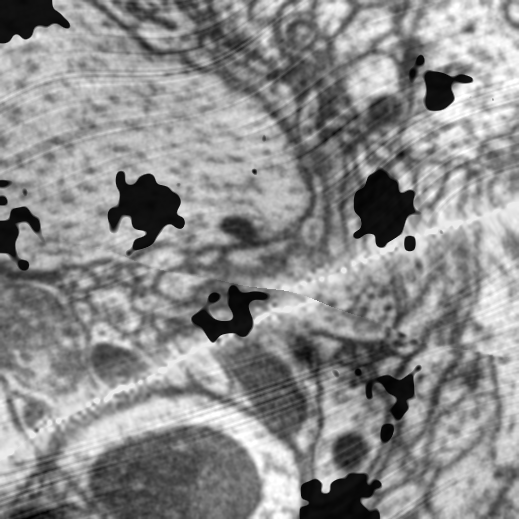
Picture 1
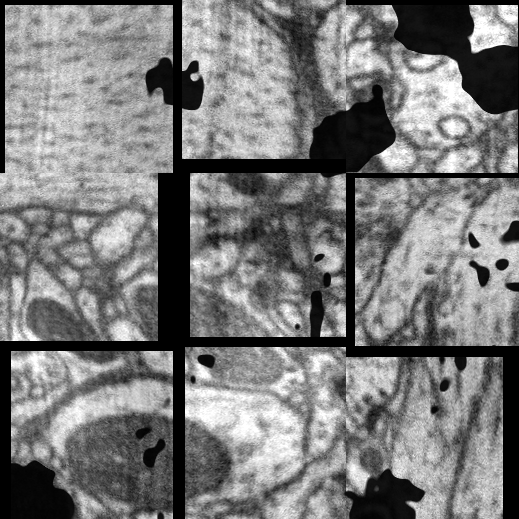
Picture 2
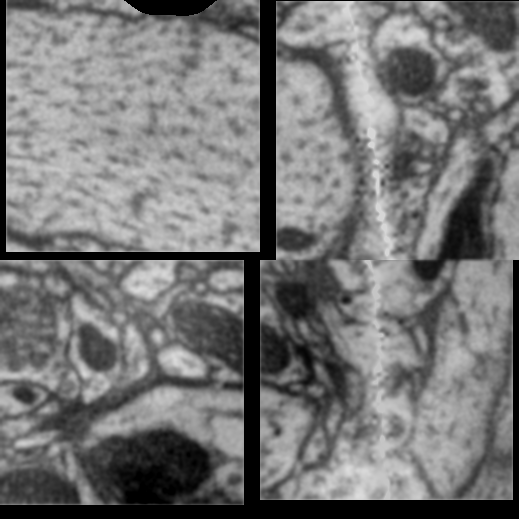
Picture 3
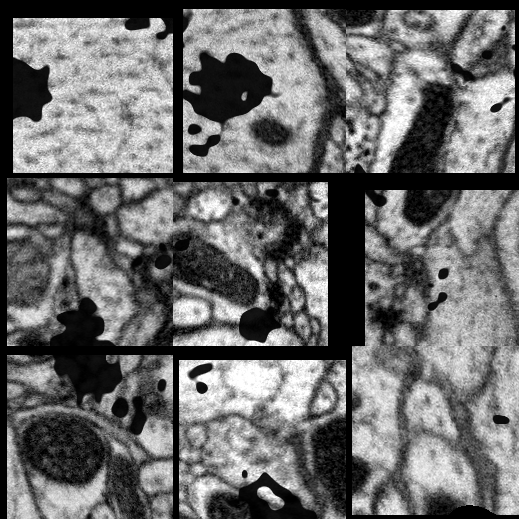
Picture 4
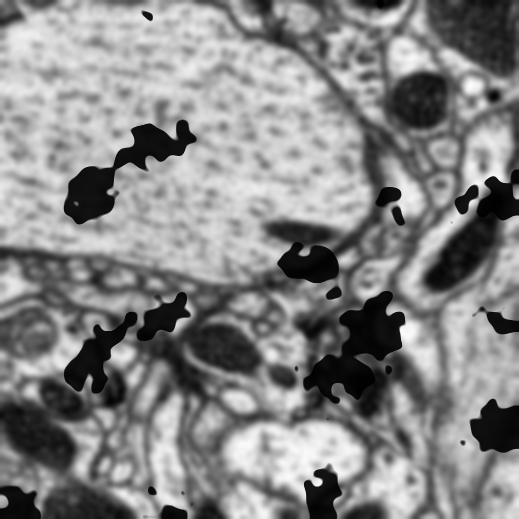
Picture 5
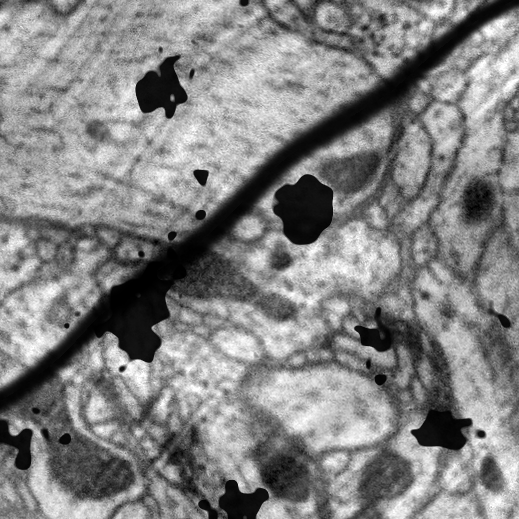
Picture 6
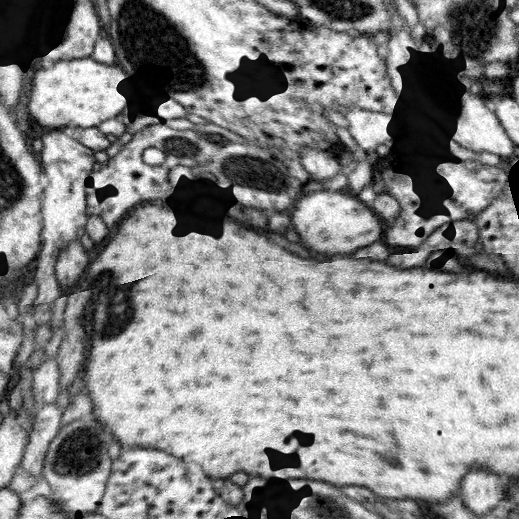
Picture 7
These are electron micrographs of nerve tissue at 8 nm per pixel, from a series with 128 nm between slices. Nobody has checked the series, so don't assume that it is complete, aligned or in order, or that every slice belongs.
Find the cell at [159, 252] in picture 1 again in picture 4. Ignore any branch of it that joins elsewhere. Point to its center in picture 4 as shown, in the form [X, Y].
[157, 220]

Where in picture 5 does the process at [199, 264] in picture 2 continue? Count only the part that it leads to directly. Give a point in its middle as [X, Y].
[253, 304]

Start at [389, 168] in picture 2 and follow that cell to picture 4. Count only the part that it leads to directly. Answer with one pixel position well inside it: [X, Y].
[370, 52]

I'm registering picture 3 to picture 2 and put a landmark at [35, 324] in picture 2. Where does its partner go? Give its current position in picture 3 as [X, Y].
[81, 353]

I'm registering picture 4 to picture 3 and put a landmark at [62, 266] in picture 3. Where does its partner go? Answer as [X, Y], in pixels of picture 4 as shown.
[68, 215]

